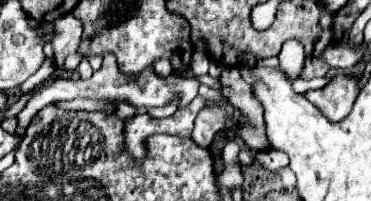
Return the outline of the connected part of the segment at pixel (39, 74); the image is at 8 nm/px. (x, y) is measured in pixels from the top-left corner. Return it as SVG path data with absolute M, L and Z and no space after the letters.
M46 57L45 62L43 62L41 68L37 72L29 77L20 86L21 95L32 90L36 85L42 83L55 71L55 63L53 59Z

